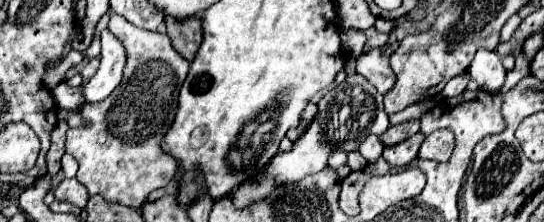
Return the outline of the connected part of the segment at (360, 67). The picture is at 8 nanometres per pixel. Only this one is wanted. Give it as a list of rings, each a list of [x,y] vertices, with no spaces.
[[[378,47],[360,55],[356,61],[356,73],[366,77],[382,95],[386,95],[396,83],[396,75],[390,67],[392,51],[392,47]]]

